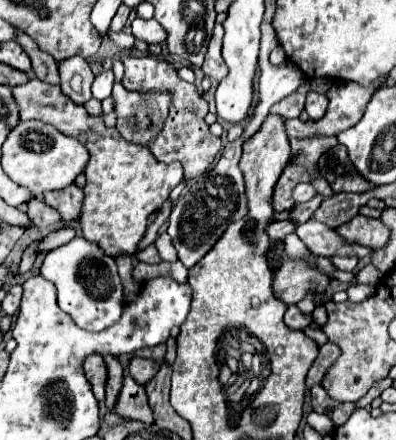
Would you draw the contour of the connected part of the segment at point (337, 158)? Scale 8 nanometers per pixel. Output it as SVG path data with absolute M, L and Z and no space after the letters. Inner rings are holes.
M340 144L330 148L326 154L322 154L318 160L318 166L334 192L358 192L360 194L360 192L368 192L376 188L366 178L360 178L360 174L356 174L356 168L348 160L348 152Z

